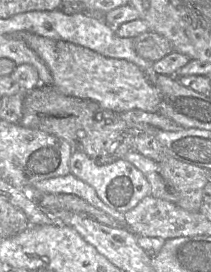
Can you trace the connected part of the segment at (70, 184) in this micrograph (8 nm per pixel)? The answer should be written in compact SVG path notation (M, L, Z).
M72 173L64 176L45 179L33 184L31 195L38 194L73 194L76 195L94 207L106 212L119 222L119 225L124 226L124 217L121 212L118 212L107 206L97 195L95 189L88 183L77 178Z

